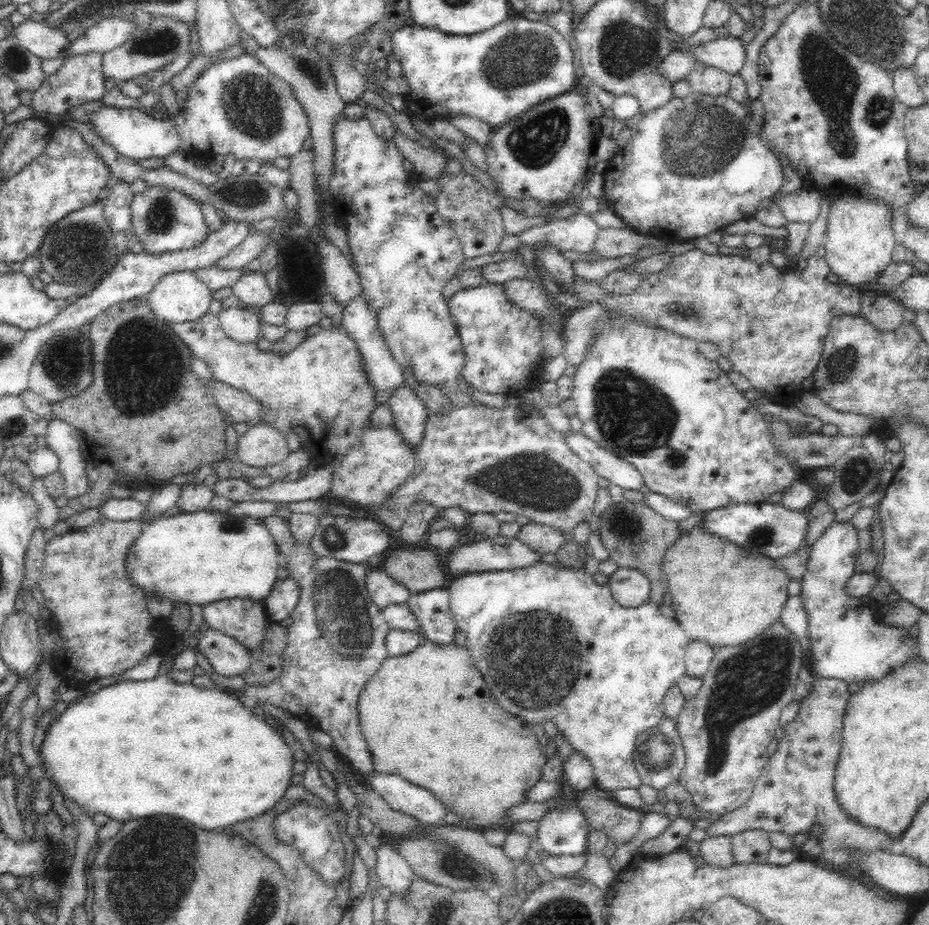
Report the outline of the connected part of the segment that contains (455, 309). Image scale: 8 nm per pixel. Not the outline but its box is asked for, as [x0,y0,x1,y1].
[447,283,543,394]

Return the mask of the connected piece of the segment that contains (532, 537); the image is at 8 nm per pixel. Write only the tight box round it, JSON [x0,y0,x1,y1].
[516,522,566,555]

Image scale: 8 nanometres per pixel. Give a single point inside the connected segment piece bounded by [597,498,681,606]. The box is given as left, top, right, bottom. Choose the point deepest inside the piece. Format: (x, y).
(636, 536)

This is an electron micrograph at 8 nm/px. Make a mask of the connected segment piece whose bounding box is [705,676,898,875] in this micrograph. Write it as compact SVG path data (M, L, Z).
M814 677L808 695L799 701L796 718L783 726L782 738L776 751L769 755L750 799L708 826L705 829L708 837L732 836L751 829L764 830L768 834L782 832L794 837L799 833L810 835L810 827L820 823L824 832L815 853L829 863L831 869L853 875L860 874L852 863L854 851L863 855L876 849L898 850L896 839L852 821L836 801L834 771L841 749L843 716L851 693L843 680Z

